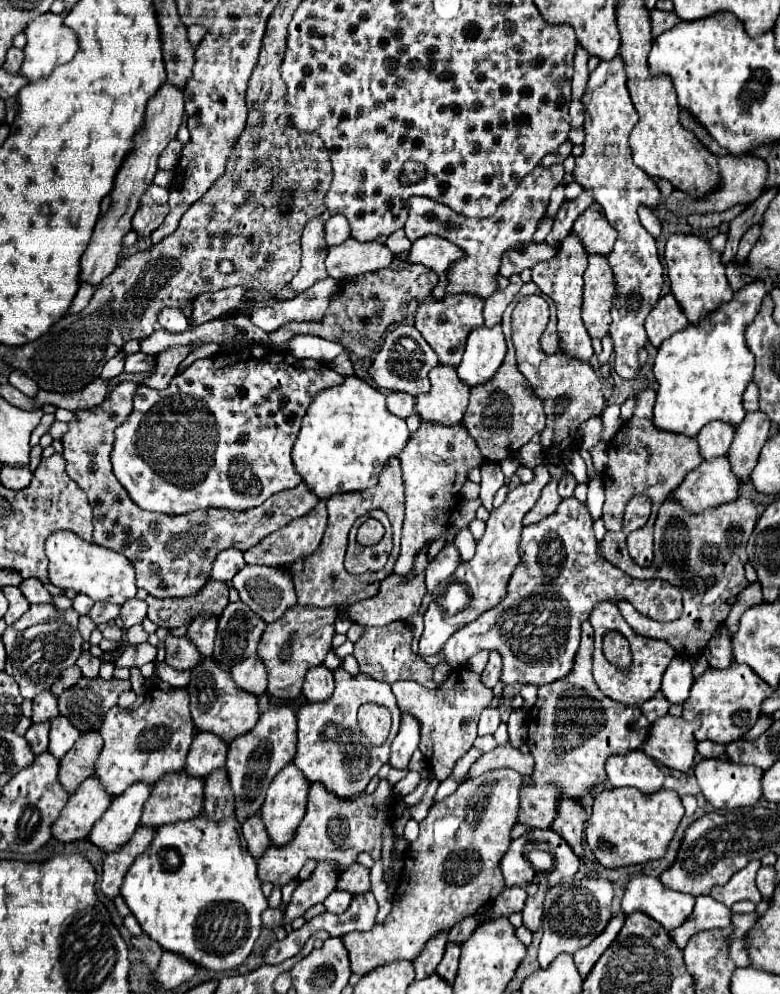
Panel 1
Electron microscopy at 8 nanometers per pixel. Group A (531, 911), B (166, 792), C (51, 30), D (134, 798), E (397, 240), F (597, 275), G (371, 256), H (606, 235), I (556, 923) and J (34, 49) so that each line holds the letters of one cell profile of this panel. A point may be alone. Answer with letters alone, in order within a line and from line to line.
A
B
C J
D
E
F
G
H
I

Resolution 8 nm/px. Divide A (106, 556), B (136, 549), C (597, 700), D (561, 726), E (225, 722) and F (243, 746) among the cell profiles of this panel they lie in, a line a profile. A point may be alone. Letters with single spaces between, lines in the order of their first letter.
A
B
C D
E
F

